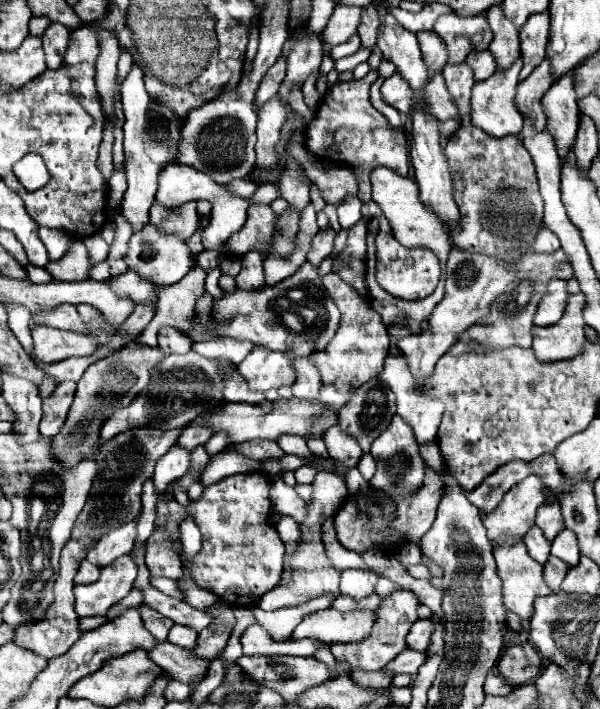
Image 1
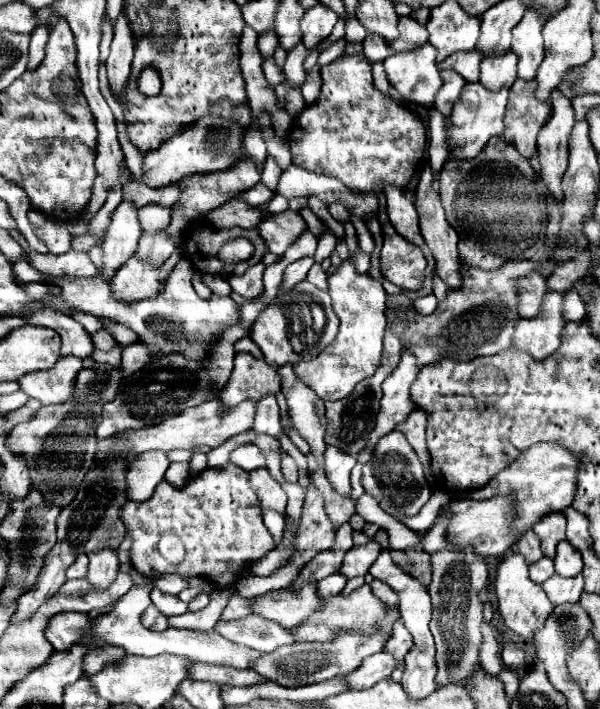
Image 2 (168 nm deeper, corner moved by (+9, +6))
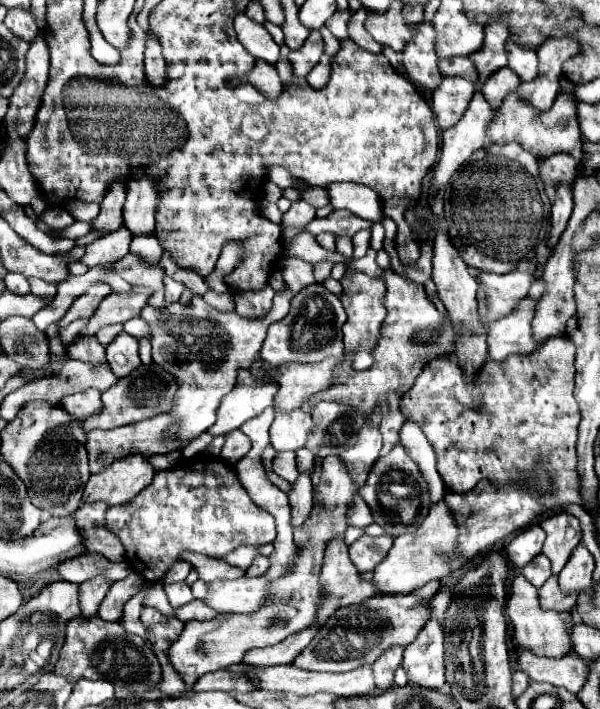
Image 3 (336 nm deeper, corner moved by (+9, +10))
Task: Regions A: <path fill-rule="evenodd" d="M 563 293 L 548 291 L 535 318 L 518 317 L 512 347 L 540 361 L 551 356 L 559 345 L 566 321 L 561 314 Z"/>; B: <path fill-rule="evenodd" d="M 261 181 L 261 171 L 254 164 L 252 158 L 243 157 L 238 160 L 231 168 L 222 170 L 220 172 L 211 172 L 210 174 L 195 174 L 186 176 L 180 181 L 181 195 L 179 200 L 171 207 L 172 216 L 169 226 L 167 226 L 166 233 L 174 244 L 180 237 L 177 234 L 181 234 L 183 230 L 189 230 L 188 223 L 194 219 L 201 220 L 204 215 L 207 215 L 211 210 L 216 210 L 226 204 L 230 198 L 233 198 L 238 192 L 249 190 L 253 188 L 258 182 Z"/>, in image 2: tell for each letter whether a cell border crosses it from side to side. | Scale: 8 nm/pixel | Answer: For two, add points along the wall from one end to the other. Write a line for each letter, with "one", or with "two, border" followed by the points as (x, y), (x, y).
A: one
B: one

